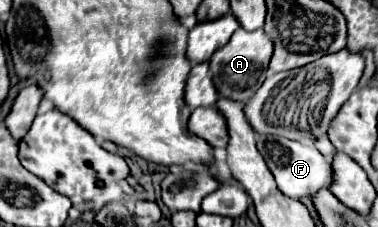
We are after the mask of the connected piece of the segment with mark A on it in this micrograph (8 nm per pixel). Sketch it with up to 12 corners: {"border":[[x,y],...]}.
{"border":[[238,28],[210,58],[218,94],[250,100],[266,80],[272,40]]}

